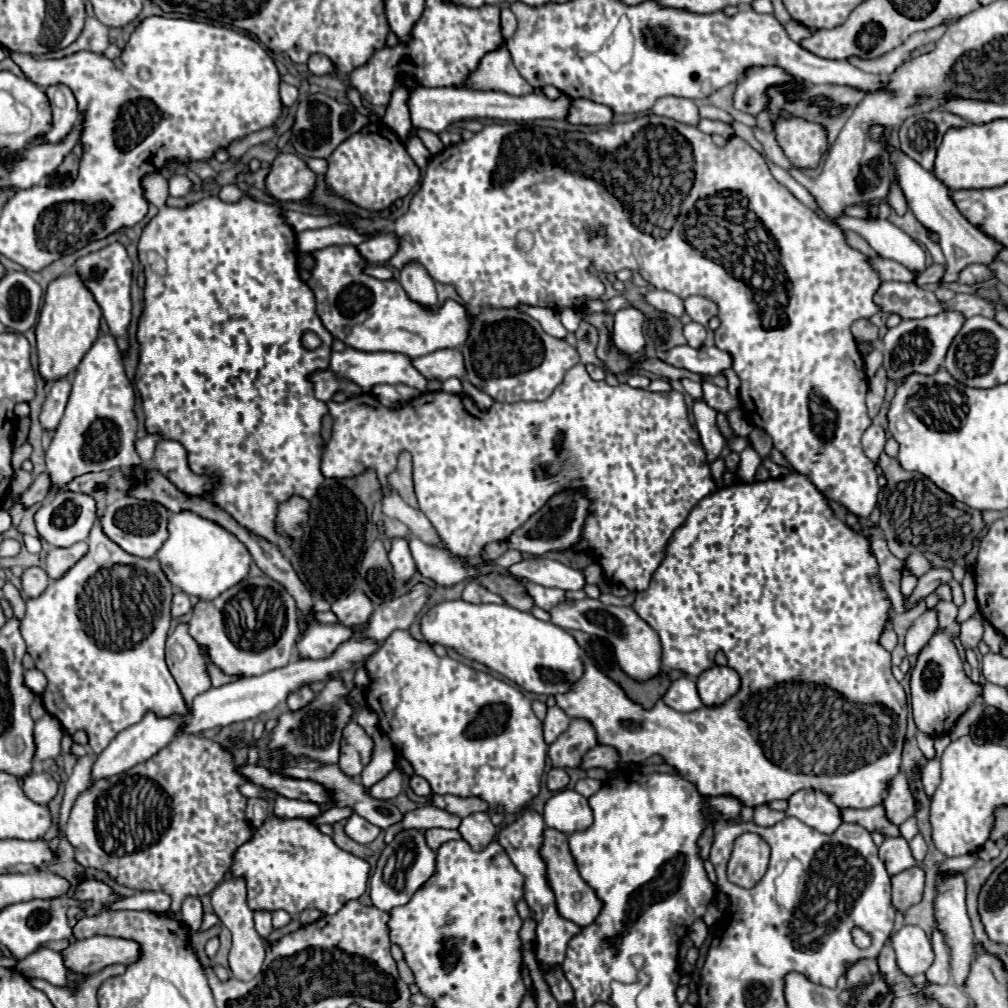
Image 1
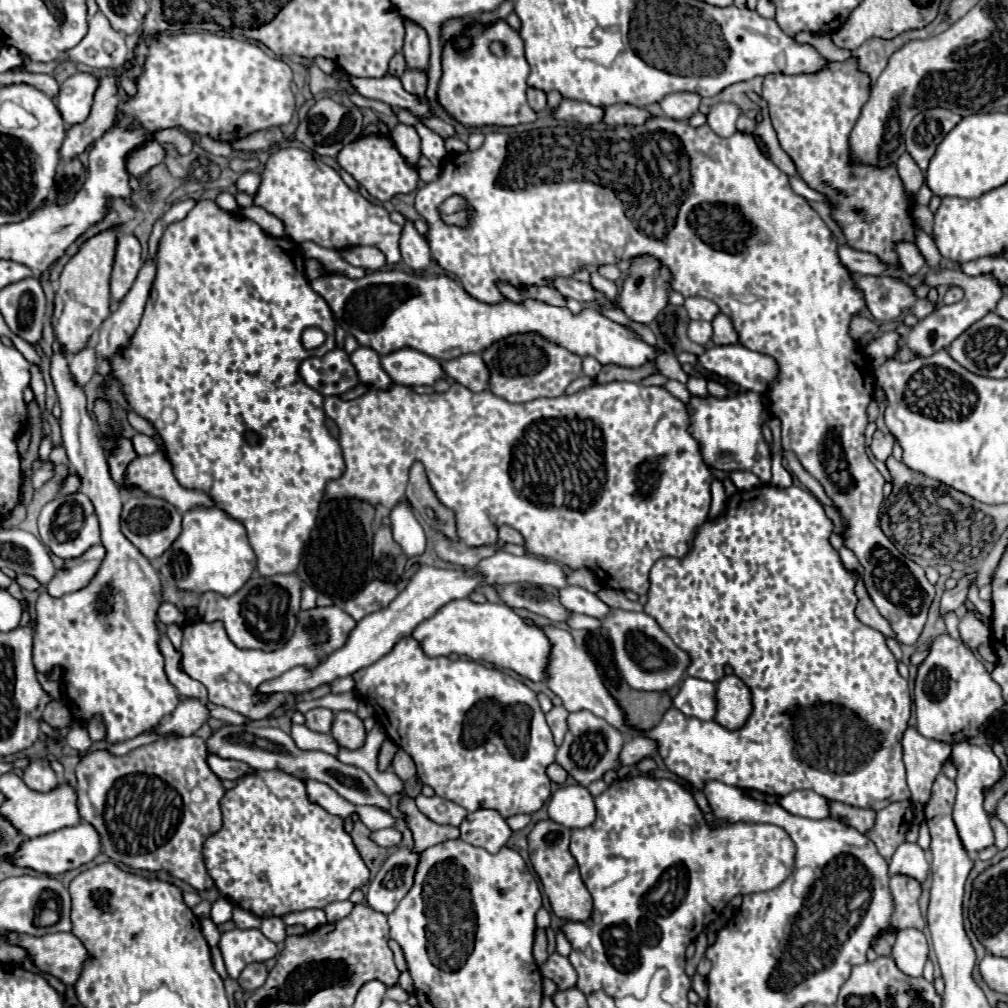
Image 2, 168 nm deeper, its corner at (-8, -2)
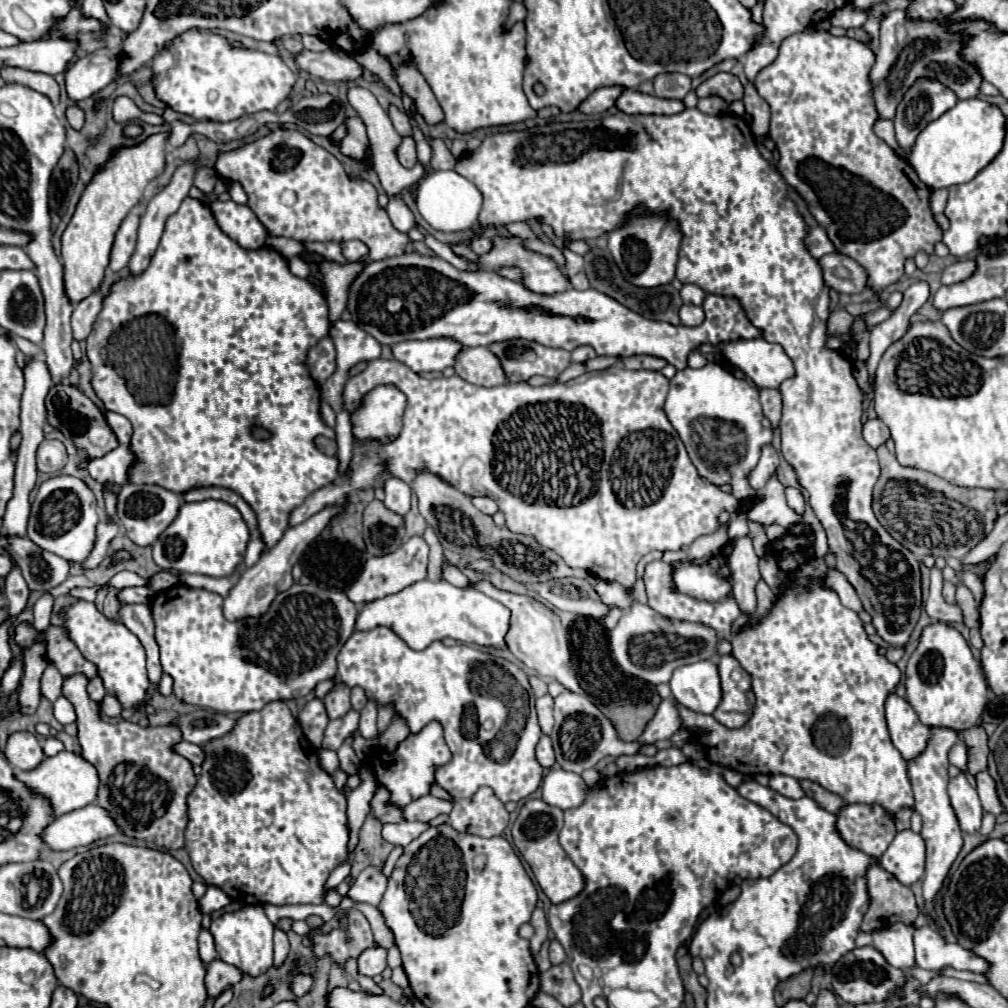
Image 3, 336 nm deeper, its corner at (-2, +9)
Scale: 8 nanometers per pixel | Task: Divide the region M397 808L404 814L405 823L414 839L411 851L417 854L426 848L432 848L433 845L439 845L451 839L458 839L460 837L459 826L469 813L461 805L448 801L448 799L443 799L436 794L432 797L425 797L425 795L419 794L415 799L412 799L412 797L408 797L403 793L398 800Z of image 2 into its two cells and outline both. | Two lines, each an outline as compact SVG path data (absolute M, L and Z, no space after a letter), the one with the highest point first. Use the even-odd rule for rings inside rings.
M401 794L398 803L398 810L404 814L406 825L412 833L414 845L411 848L413 853L419 854L426 848L432 848L433 845L439 845L444 841L458 839L460 837L459 827L453 825L438 825L423 815L416 806L415 799Z
M419 794L415 798L415 803L423 815L426 815L434 823L438 823L438 825L459 827L464 817L469 813L461 805L448 801L448 799L443 799L436 794L432 797L425 797L425 795Z

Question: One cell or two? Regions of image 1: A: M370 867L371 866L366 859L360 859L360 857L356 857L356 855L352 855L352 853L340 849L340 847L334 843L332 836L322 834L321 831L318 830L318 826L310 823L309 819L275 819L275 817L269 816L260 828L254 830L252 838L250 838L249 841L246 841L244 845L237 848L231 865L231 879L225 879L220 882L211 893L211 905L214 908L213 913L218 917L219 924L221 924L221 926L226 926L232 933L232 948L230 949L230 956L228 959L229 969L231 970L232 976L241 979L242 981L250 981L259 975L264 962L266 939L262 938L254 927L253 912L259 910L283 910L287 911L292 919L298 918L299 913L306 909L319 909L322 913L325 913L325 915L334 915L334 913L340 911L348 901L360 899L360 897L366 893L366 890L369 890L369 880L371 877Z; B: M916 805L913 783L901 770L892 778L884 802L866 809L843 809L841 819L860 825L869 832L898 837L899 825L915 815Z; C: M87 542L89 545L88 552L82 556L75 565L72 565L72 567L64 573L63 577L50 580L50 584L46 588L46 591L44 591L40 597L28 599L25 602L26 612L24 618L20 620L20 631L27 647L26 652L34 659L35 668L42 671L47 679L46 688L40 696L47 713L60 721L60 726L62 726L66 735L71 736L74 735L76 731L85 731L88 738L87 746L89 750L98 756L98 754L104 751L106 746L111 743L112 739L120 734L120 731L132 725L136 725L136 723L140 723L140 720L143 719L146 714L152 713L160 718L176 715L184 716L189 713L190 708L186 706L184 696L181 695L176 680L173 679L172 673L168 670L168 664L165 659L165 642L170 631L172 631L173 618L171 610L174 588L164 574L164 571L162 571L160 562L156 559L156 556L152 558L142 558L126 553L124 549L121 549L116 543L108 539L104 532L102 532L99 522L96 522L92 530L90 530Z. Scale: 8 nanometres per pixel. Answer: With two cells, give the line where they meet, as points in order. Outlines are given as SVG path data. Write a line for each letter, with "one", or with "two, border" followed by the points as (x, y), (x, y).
A: two, border (232, 876), (241, 877), (244, 880), (247, 905), (253, 911)
B: two, border (881, 803), (885, 814), (898, 826)
C: one

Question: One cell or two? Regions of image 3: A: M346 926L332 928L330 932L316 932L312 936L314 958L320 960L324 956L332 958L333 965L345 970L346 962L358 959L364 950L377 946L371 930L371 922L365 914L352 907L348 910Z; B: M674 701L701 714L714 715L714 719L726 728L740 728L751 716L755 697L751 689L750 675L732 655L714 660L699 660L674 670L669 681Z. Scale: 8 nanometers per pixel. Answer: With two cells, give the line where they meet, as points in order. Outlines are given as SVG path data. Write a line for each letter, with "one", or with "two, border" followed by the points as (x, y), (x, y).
A: one
B: two, border (715, 661), (721, 697), (712, 712), (713, 714)

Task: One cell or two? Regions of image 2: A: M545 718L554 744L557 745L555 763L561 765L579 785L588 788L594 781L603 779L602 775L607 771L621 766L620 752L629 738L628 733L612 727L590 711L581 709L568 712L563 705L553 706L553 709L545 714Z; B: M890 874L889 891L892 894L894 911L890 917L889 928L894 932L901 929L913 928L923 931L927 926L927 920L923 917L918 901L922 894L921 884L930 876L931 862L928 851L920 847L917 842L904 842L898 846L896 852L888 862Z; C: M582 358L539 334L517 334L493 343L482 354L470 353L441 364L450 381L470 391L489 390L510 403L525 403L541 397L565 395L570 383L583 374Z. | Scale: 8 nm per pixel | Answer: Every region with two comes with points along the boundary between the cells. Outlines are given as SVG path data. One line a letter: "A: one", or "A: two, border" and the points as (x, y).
A: two, border (569, 712), (566, 717), (567, 731), (563, 735), (559, 747)
B: two, border (890, 875), (896, 873), (905, 874), (921, 883)
C: two, border (481, 354), (483, 363), (488, 369), (489, 389)

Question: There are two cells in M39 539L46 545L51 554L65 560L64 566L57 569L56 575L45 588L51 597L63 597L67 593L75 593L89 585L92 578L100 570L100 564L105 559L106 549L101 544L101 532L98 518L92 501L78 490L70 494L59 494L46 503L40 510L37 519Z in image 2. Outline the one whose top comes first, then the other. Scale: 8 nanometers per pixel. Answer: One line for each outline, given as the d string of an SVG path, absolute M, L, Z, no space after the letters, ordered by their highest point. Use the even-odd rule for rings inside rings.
M78 490L70 494L59 494L46 503L37 519L39 539L51 554L63 560L76 559L86 553L90 547L101 544L101 532L92 501Z
M102 544L90 547L86 553L76 559L65 560L64 566L57 569L56 575L45 588L51 597L63 597L67 593L75 593L89 585L92 578L100 570L100 564L105 559L106 549Z

